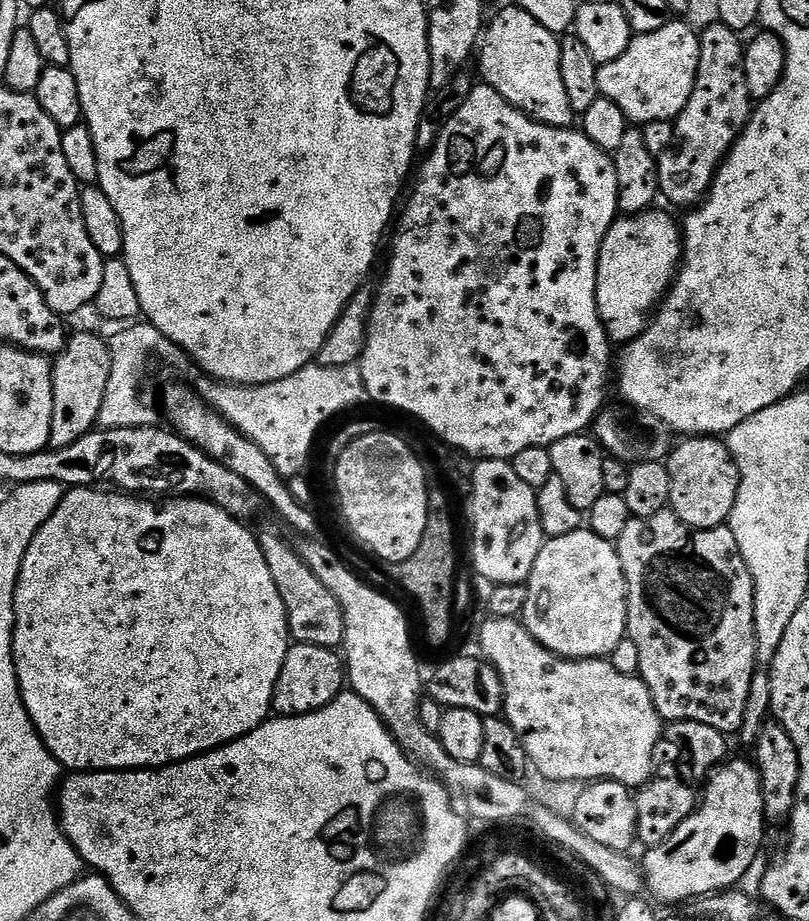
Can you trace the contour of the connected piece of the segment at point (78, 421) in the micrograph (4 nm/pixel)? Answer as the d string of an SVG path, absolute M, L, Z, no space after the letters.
M76 332L67 337L65 346L52 365L54 412L50 414L49 445L65 448L97 427L102 398L106 398L106 382L110 382L112 350L107 339L92 332Z

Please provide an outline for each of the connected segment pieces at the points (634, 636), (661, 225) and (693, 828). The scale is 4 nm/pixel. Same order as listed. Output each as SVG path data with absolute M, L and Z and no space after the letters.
M670 510L659 512L657 516L642 518L637 516L622 530L622 538L615 541L616 553L622 562L622 570L628 587L628 630L627 639L638 646L638 662L641 680L650 690L654 706L664 722L702 722L702 726L714 726L714 730L725 734L739 733L746 711L746 700L750 695L750 682L758 667L756 658L756 635L754 634L754 582L734 534L726 526L696 530L685 524Z
M664 212L621 215L612 223L598 254L596 305L609 341L623 346L642 335L682 263L682 228Z
M729 759L723 766L717 767L711 773L710 779L707 781L706 787L703 789L702 799L699 801L698 807L691 816L686 817L675 830L666 837L658 846L648 848L645 851L644 858L642 857L642 867L644 870L644 880L647 884L647 891L652 891L651 899L653 901L661 900L664 904L684 904L695 901L699 897L711 896L713 893L721 893L727 889L735 889L740 883L739 880L751 870L756 864L756 859L760 856L760 847L764 844L764 827L766 821L764 819L764 798L762 796L762 782L760 781L760 770L756 767L755 763L744 760Z

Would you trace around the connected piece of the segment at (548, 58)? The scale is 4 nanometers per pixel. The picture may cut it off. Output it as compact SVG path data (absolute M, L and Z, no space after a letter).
M519 6L504 8L487 21L478 45L483 83L489 84L506 102L522 110L540 124L572 128L574 113L562 83L562 58L557 33L546 30L538 18L530 18Z

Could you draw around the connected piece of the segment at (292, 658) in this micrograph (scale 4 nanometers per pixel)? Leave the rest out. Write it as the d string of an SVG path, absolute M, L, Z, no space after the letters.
M293 643L286 654L286 662L282 662L282 674L278 674L278 682L272 699L272 712L277 716L305 716L322 710L327 704L334 702L334 698L338 698L345 688L346 664L337 649Z

